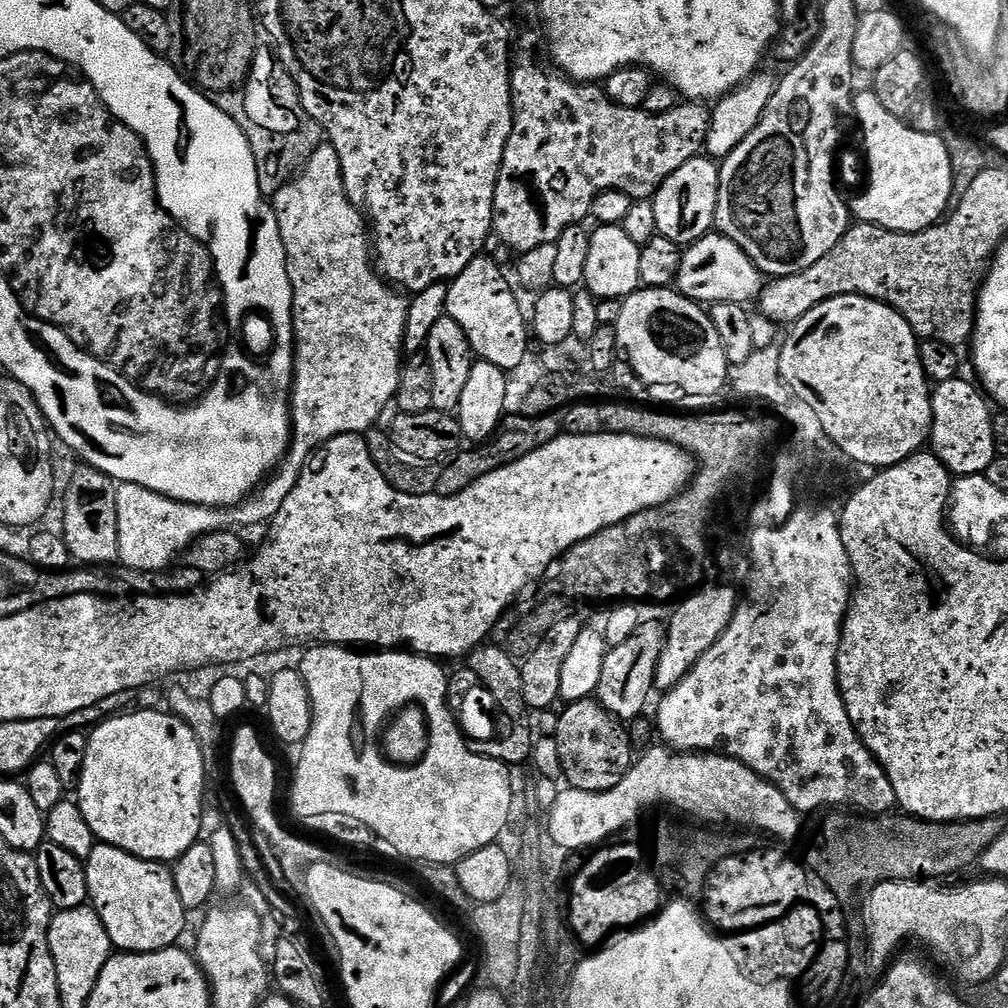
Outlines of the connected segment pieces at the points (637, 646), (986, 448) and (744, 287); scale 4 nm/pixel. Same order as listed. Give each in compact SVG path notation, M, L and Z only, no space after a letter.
M653 618L641 623L640 629L630 639L615 645L604 657L602 678L596 687L595 699L621 722L629 722L635 716L642 715L648 704L648 695L653 695L656 667L664 649L666 635L665 625L659 624L658 620Z
M957 378L950 382L942 382L931 389L930 451L948 467L953 477L981 475L986 470L986 466L990 466L990 462L994 462L997 456L992 425L993 409L985 393L971 379L970 381L964 379Z
M719 234L703 236L683 249L682 266L674 285L675 291L687 300L695 300L701 306L711 306L722 302L734 302L747 305L748 300L755 301L760 295L766 280L760 271L746 258L746 254L730 238Z

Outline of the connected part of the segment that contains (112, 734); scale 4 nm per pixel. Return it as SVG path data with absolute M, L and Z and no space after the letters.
M128 710L123 714L109 716L108 719L100 721L99 724L95 725L87 733L87 737L86 758L84 759L84 765L80 771L80 779L78 781L78 789L80 788L78 803L82 814L86 814L86 822L90 822L90 830L94 830L97 841L120 848L123 852L128 852L131 856L137 856L143 860L174 862L182 854L186 854L186 850L190 850L190 846L201 839L200 823L202 822L203 806L206 803L206 797L204 797L206 769L203 764L203 754L199 748L198 738L194 736L194 731L190 726L180 720L179 717L171 715L164 710Z

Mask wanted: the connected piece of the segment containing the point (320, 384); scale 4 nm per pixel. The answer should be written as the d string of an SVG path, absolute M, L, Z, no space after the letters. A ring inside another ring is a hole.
M324 142L314 150L311 158L304 163L298 175L289 180L278 190L270 200L272 210L276 214L276 221L280 227L282 246L286 250L286 262L288 263L288 277L292 283L292 335L294 337L294 355L292 358L292 395L290 407L292 410L292 442L288 446L288 452L280 461L280 467L275 473L268 477L247 500L240 501L240 512L236 512L236 520L257 520L260 526L267 525L282 510L290 490L298 482L300 472L309 456L316 451L320 445L332 440L335 436L346 436L349 434L364 434L373 427L372 424L396 399L396 391L399 388L399 378L402 367L402 353L404 352L404 331L406 330L407 310L409 297L401 294L393 285L385 282L378 275L373 257L370 255L370 232L366 227L365 217L355 206L348 201L344 193L344 179L342 178L342 166L338 154L332 149L332 145Z

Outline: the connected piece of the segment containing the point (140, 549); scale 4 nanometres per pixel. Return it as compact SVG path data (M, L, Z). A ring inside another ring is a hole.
M117 483L117 518L118 518L118 542L120 543L119 563L128 568L135 568L140 572L152 572L152 564L160 564L160 560L164 560L164 552L173 552L172 548L176 549L177 553L183 553L184 550L180 544L184 544L184 540L188 540L188 536L192 536L192 532L200 532L200 528L211 528L212 524L220 524L220 520L224 520L224 516L212 516L215 508L204 508L201 504L183 504L177 500L166 498L162 494L158 494L154 490L146 490L140 484L122 484ZM140 512L148 512L148 524L152 524L152 528L140 528Z

